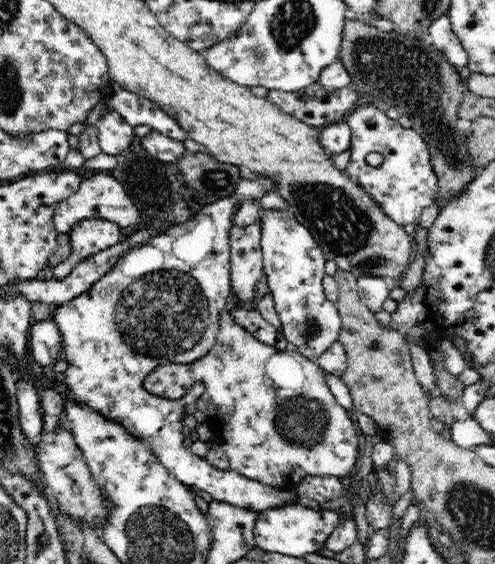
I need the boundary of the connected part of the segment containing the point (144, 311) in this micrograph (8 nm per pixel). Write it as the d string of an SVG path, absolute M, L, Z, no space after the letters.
M255 174L254 178L244 179L241 178L234 190L232 196L224 197L217 199L213 203L206 205L200 209L199 214L196 214L196 217L193 217L189 222L184 222L180 226L172 226L170 230L166 230L164 234L156 235L154 238L148 240L148 242L142 242L142 244L136 244L136 246L130 246L120 258L118 262L115 262L114 268L110 272L106 272L98 282L95 282L92 285L90 290L84 291L80 296L69 300L67 303L59 305L53 308L52 318L56 321L58 328L61 332L62 337L62 349L64 349L64 354L66 354L66 360L68 360L68 368L65 372L59 377L60 381L63 381L67 390L72 394L74 401L80 402L80 404L88 405L88 408L96 410L96 412L102 414L102 416L112 419L124 426L126 432L130 435L136 437L136 440L146 441L148 443L148 448L152 449L152 453L158 457L158 460L168 469L168 473L176 477L178 481L188 485L195 490L204 490L204 492L209 492L212 498L217 501L228 502L230 505L242 507L245 509L254 509L254 511L264 512L270 509L276 509L282 505L291 505L296 503L296 497L298 496L297 491L288 491L281 490L273 486L268 486L262 482L252 480L251 478L246 478L237 472L232 470L220 470L216 467L213 467L205 458L199 457L198 455L190 451L190 447L184 446L184 439L188 431L185 430L183 423L183 416L187 411L190 411L194 407L194 404L197 402L196 398L192 396L183 396L179 399L162 399L158 398L155 394L148 392L143 387L143 382L148 374L152 374L154 369L157 367L162 367L168 364L184 364L190 365L191 363L196 362L204 358L209 352L210 349L216 344L216 337L219 333L219 324L218 318L220 318L220 312L225 310L226 302L228 296L230 296L231 290L231 246L229 245L230 238L229 234L235 229L233 225L233 217L237 206L244 199L252 199L254 201L260 202L263 194L268 191L275 191L275 184L269 176L260 176Z

